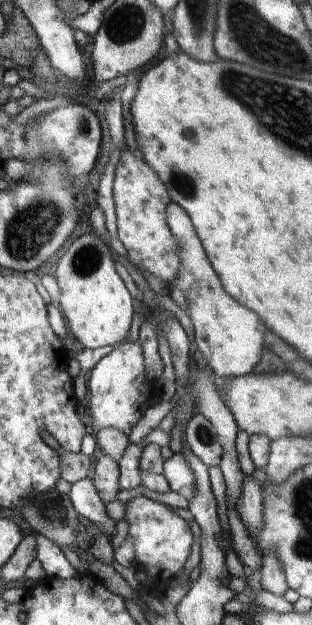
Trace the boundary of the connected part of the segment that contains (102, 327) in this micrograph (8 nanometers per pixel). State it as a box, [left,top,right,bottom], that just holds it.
[55,233,135,350]

